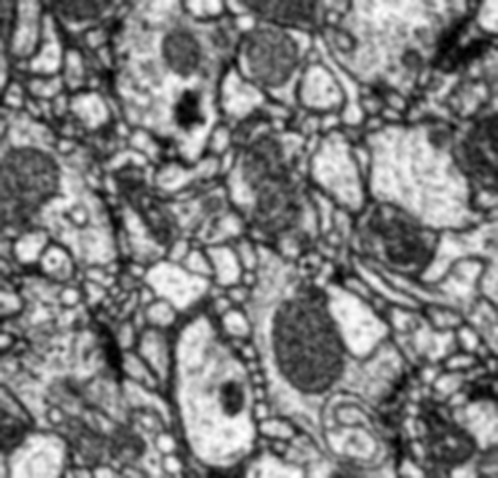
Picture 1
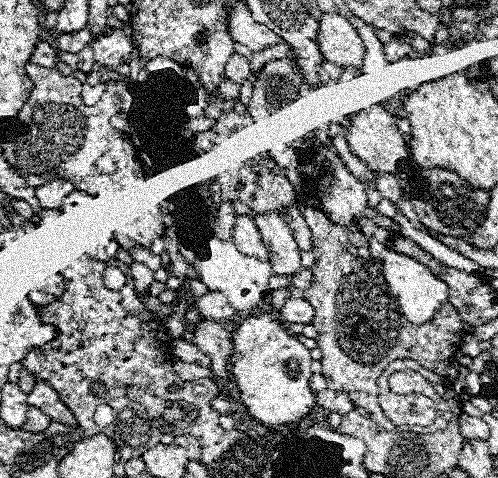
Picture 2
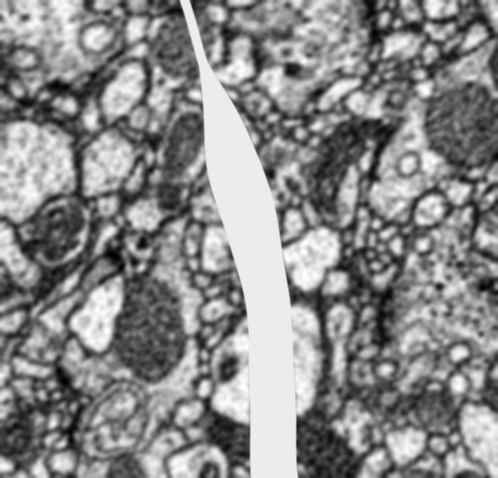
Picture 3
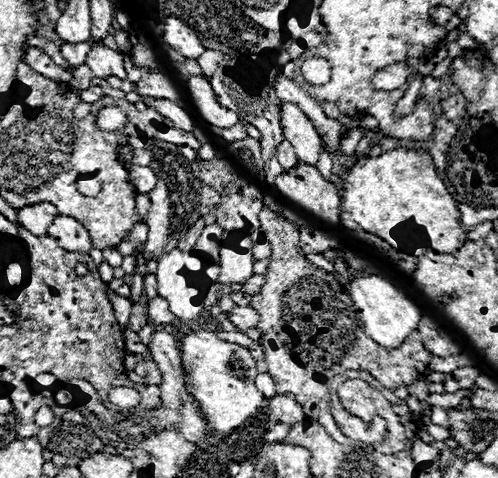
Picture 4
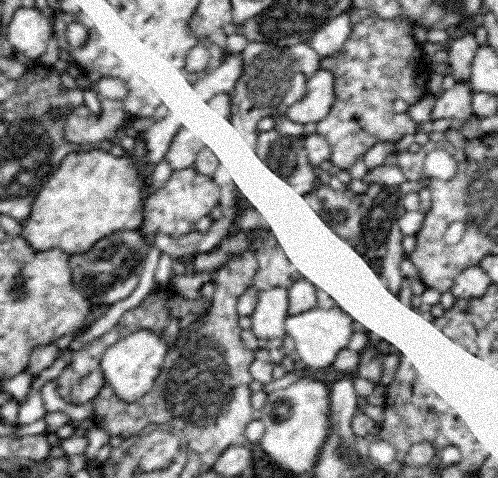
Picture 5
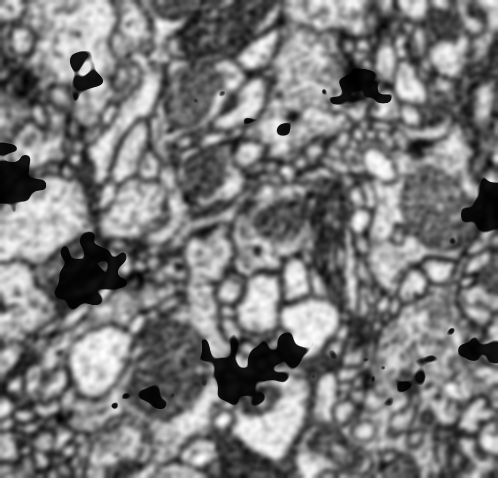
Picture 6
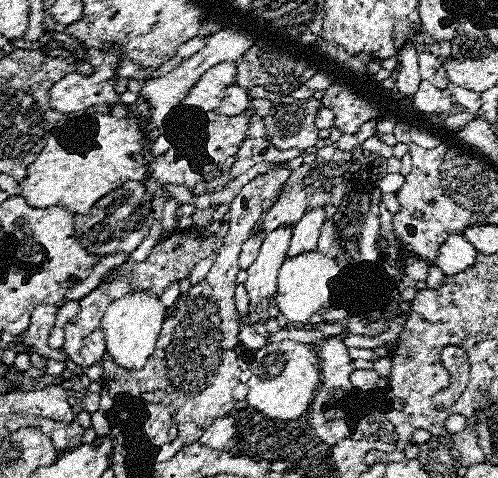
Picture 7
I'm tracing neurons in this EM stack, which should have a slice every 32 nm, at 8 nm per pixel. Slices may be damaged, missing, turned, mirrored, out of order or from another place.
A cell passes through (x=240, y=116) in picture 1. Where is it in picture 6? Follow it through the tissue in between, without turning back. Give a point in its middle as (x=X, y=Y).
(x=248, y=103)

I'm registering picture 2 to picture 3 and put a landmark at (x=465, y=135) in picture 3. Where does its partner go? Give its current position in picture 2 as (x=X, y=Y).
(x=49, y=146)

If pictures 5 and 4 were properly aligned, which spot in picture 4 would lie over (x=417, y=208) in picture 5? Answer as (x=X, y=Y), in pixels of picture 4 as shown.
(x=136, y=163)

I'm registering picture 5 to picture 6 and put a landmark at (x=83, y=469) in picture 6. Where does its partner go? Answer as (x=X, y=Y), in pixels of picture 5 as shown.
(x=115, y=474)

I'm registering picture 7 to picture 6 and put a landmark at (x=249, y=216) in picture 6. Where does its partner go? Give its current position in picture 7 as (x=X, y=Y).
(x=304, y=169)

